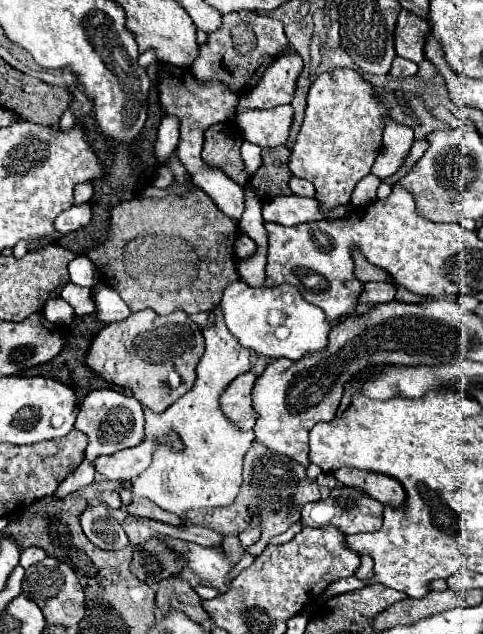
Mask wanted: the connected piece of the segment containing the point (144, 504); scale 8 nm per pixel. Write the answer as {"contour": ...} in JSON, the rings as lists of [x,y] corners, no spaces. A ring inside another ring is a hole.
{"contour":[[[134,499],[126,511],[130,515],[138,515],[138,517],[148,517],[148,519],[156,519],[162,523],[170,523],[170,525],[182,525],[182,519],[176,517],[174,513],[168,513],[164,509],[160,509],[158,505],[154,505],[150,499]]]}

